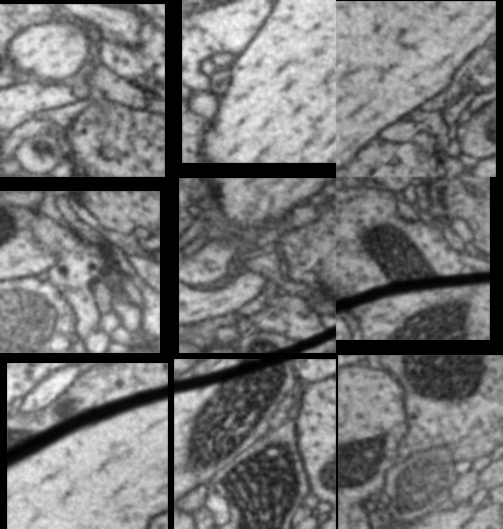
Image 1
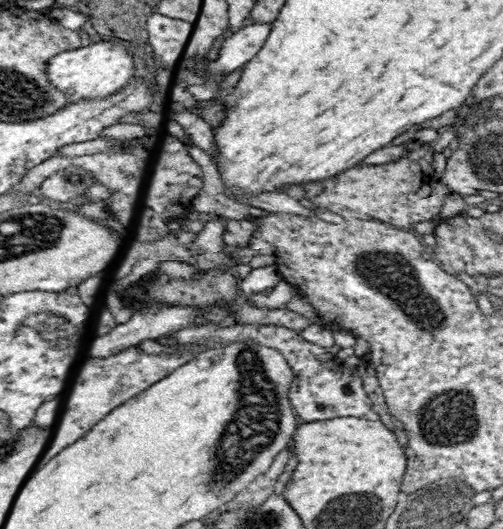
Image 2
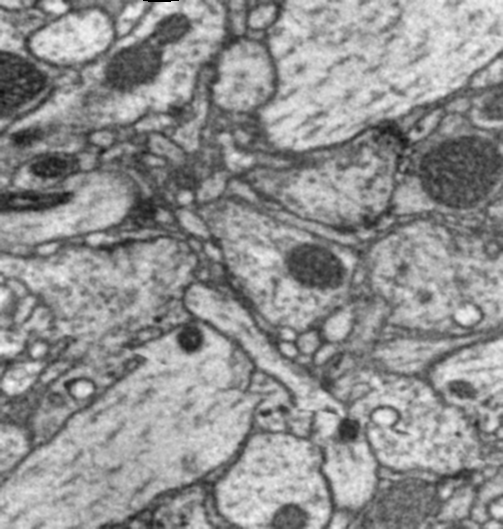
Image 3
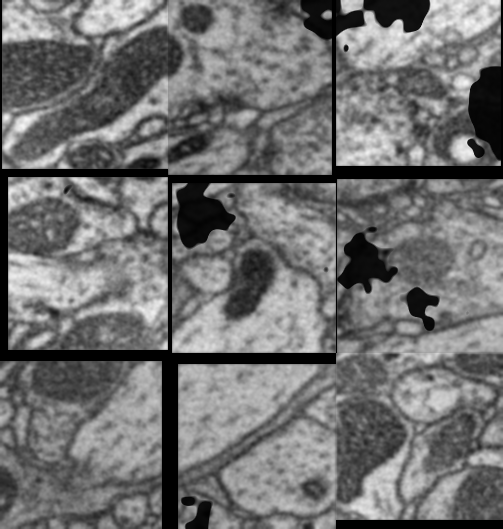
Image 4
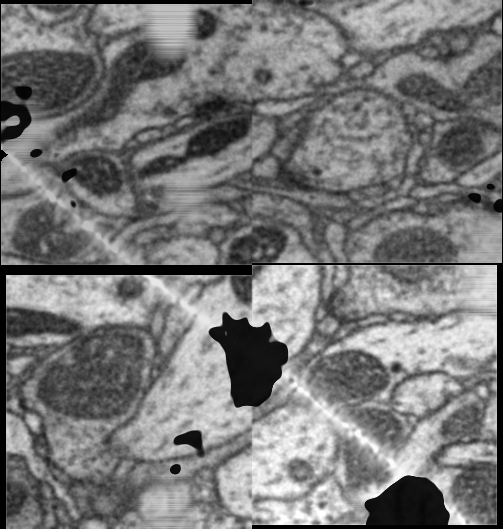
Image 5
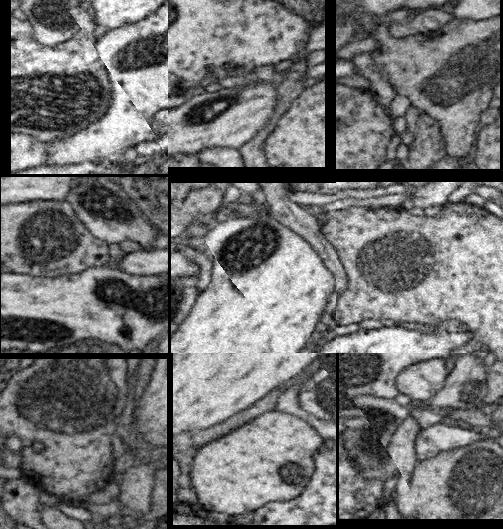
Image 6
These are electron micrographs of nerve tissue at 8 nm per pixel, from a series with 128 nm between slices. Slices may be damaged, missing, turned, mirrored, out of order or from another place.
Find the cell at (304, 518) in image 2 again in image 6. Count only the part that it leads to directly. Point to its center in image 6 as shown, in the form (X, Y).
(270, 459)

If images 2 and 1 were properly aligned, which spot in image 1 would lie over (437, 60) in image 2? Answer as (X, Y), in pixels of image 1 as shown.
(434, 40)

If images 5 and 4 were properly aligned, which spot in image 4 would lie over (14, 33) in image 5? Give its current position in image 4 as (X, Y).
(20, 27)

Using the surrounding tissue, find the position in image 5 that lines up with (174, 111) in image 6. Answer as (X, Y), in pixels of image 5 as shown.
(209, 125)

